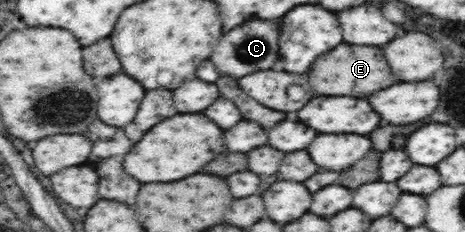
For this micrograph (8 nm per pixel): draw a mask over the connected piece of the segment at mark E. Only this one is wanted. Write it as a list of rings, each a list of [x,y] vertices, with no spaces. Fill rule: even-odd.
[[[338,45],[316,63],[308,73],[310,85],[318,95],[352,95],[352,97],[368,97],[374,91],[390,87],[390,67],[384,59],[380,47],[356,47],[356,45]]]

